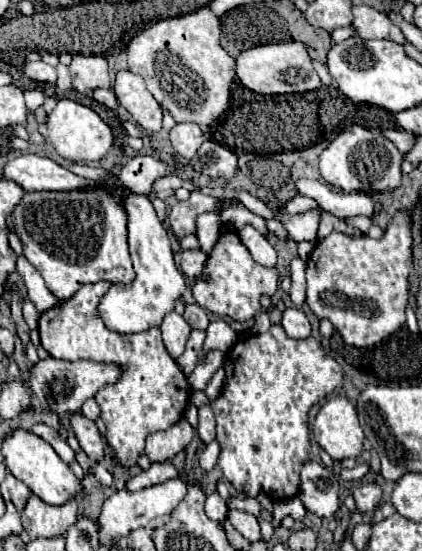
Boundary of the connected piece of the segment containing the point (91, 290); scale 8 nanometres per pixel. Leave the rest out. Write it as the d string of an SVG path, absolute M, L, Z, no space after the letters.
M107 280L81 286L69 300L41 314L39 334L43 348L57 360L87 358L119 366L121 376L117 382L101 388L95 400L101 408L101 420L107 426L105 438L113 462L123 468L133 468L145 452L145 438L153 432L167 430L181 420L189 406L193 388L179 364L165 350L159 327L137 334L119 334L111 332L103 320L95 316L97 302L103 298L107 288L111 288L111 282Z

